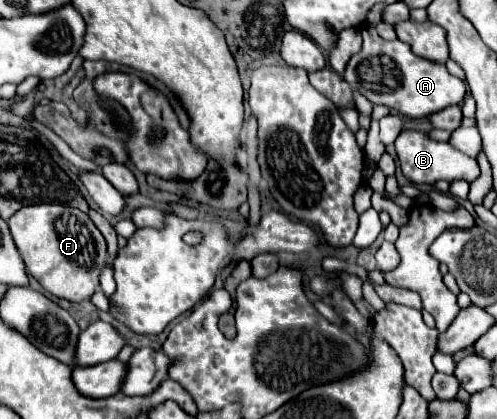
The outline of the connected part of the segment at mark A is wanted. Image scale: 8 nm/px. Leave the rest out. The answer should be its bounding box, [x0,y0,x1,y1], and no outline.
[343,27,465,119]

